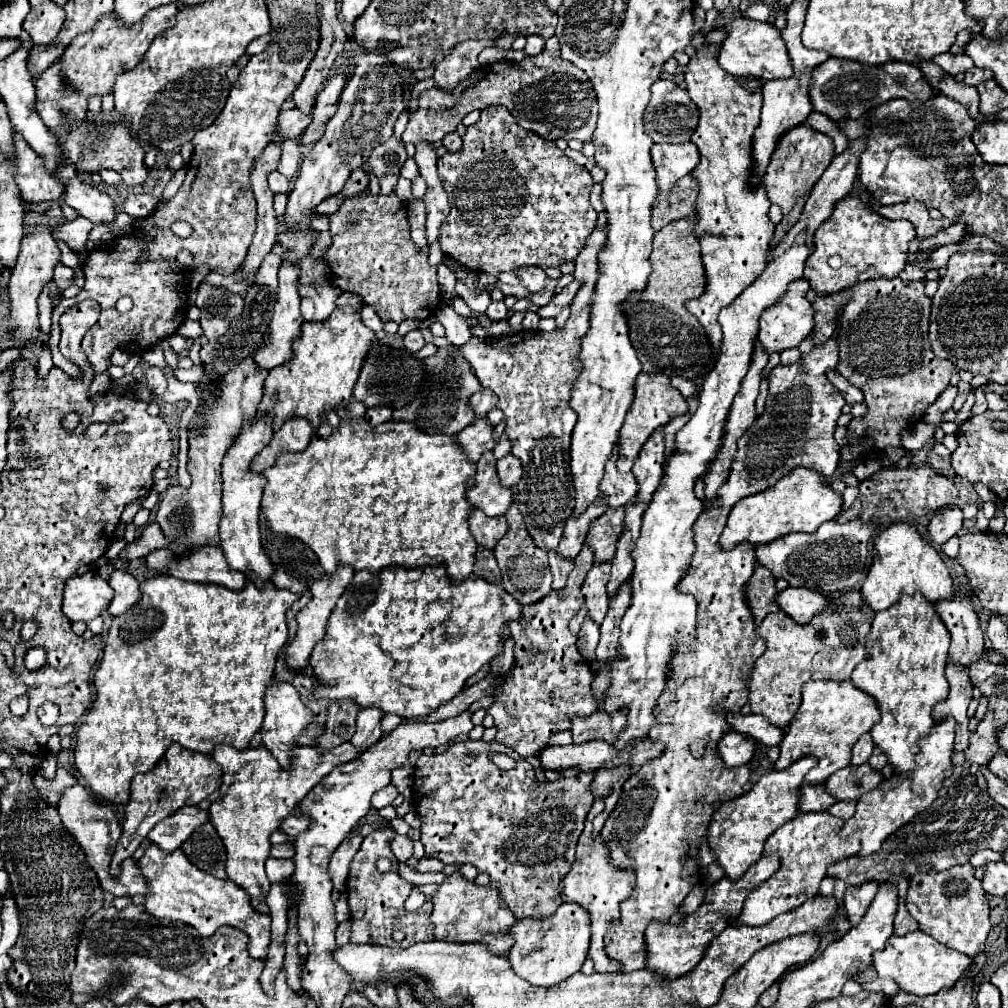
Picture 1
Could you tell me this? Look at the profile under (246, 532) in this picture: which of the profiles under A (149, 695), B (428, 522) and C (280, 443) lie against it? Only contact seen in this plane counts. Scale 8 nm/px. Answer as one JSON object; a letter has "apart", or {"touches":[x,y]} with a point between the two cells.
{"A":{"touches":[256,584]},"B":{"touches":[262,491]},"C":{"touches":[257,454]}}

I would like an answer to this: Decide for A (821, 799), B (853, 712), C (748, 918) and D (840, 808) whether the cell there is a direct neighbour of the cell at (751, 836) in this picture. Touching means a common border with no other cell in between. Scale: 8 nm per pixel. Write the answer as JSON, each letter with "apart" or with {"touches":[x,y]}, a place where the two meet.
{"A":{"touches":[800,797]},"B":{"touches":[797,760]},"C":{"touches":[775,831]},"D":"apart"}

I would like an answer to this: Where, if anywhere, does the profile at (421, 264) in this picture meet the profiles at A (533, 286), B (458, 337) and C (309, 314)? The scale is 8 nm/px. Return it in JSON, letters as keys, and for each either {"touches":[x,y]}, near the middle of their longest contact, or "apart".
{"A":"apart","B":{"touches":[437,309]},"C":{"touches":[336,288]}}

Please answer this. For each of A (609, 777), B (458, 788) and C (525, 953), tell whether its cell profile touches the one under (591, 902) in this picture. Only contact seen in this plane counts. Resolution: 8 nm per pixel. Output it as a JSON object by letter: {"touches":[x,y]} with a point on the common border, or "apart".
{"A":{"touches":[598,814]},"B":{"touches":[575,849]},"C":{"touches":[589,920]}}

